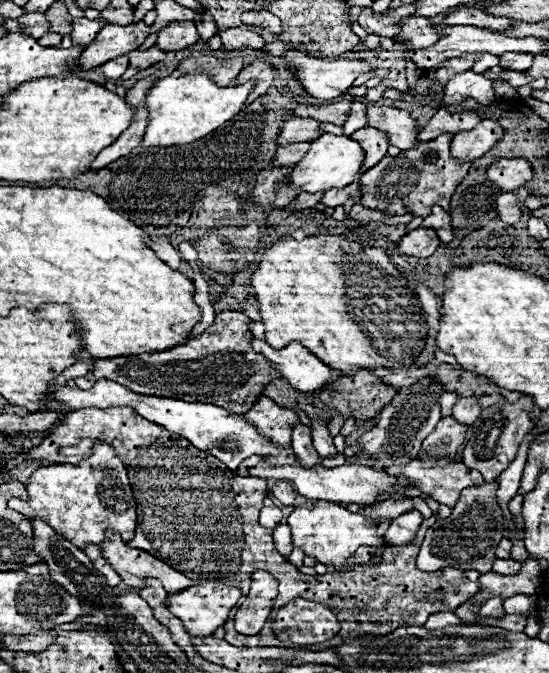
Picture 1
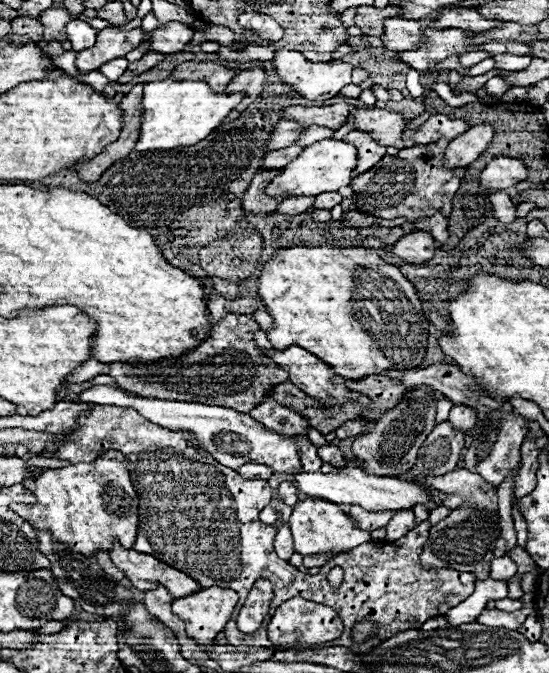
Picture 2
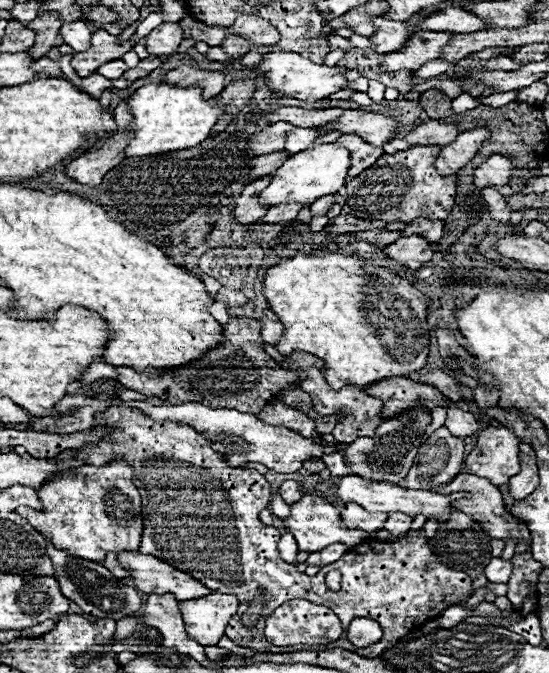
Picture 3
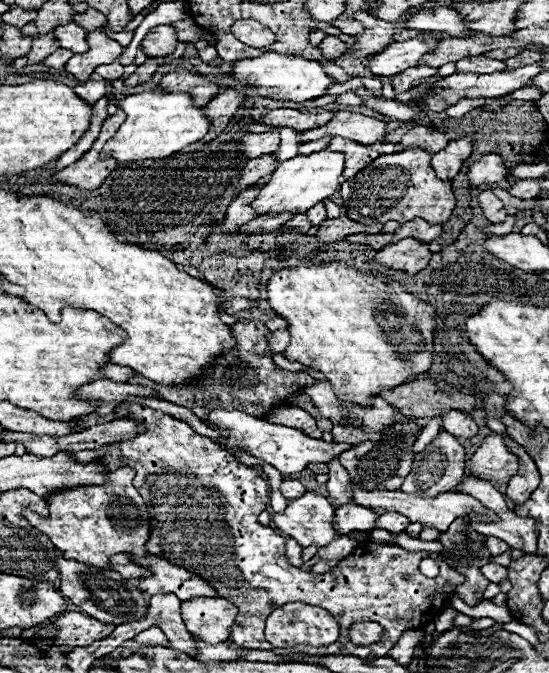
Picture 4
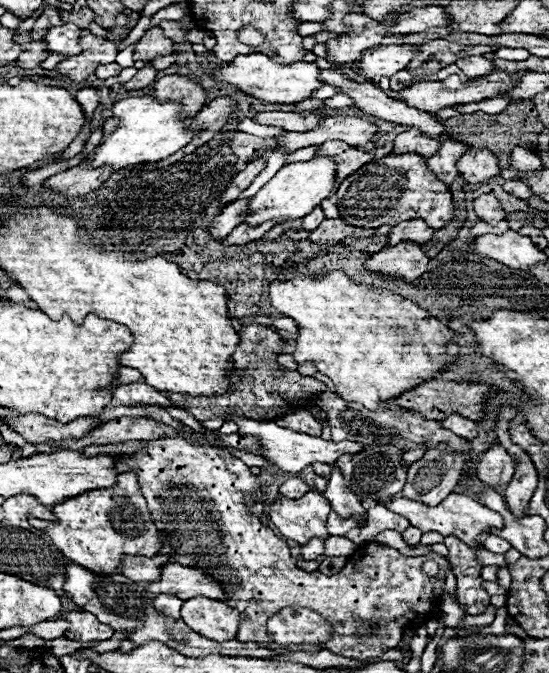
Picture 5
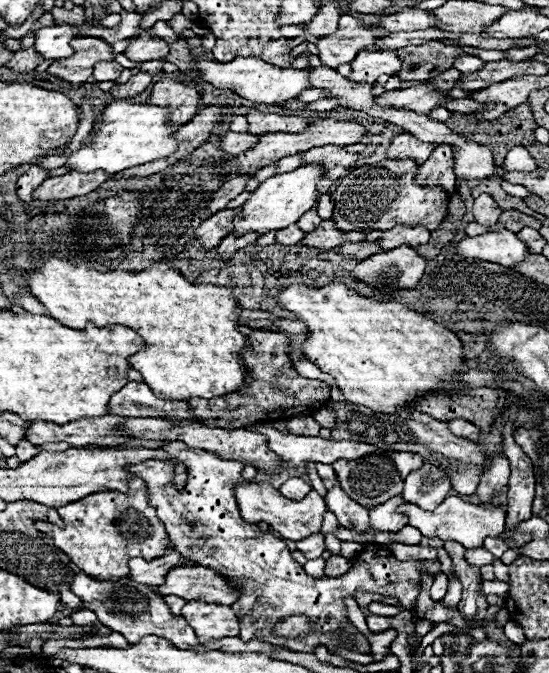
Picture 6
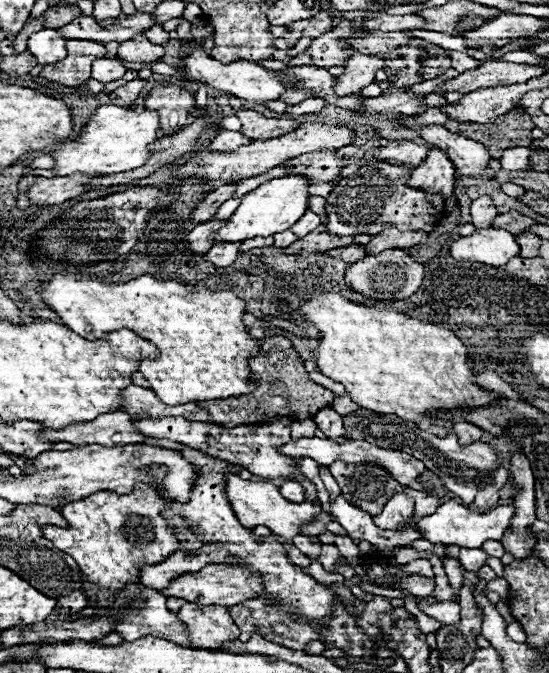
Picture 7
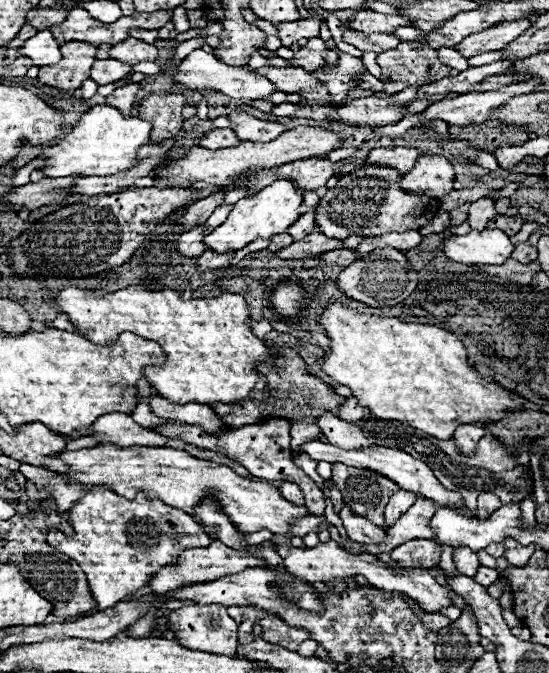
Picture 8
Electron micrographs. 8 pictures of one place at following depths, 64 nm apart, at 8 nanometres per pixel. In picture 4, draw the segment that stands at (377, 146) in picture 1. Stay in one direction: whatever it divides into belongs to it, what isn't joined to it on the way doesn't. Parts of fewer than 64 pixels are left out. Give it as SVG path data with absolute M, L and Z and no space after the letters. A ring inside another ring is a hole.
M332 138L326 148L330 152L344 152L344 178L346 180L348 180L348 176L352 178L356 172L360 172L360 168L364 168L372 160L376 160L376 156L380 156L370 146L342 140L342 138Z

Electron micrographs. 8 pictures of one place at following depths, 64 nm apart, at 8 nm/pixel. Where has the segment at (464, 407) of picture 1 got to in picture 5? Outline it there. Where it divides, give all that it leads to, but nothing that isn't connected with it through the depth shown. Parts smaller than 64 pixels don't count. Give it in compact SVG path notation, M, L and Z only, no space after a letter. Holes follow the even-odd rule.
M452 414L452 416L444 418L442 424L444 424L444 428L452 430L452 432L454 432L456 436L460 436L460 438L468 438L468 440L472 440L472 438L476 438L476 434L478 434L476 422L468 420L468 418L464 418L464 416L456 416L456 414Z

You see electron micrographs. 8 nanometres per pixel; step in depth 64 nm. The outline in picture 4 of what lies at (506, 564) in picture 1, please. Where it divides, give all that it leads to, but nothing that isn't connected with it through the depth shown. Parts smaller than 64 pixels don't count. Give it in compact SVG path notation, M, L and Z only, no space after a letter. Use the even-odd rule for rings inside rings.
M486 564L484 568L482 568L482 574L490 580L490 582L500 582L500 580L504 580L506 578L506 574L508 574L508 570L504 568L504 566L498 566L498 564Z

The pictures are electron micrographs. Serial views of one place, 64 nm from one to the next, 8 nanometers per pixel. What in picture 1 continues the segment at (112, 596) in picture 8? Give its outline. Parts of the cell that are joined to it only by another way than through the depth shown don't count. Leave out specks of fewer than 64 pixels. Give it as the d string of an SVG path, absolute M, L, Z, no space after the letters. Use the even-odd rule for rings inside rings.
M96 444L88 460L80 464L56 464L38 468L28 484L30 500L12 498L8 508L24 514L28 520L44 520L60 536L84 550L88 544L102 544L106 530L120 532L130 542L136 530L136 500L128 482L126 466L108 444Z

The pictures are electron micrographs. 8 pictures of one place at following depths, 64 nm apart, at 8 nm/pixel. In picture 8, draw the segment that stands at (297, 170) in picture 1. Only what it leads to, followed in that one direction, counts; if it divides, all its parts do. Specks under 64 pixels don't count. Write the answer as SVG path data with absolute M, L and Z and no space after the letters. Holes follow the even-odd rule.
M276 180L274 184L266 186L256 196L238 200L232 206L232 212L228 214L224 224L214 228L212 234L204 236L204 244L218 254L226 254L230 250L234 250L234 252L242 250L246 244L254 242L256 238L272 238L276 234L282 234L298 220L300 204L302 204L302 190L294 188L294 184L290 180Z

